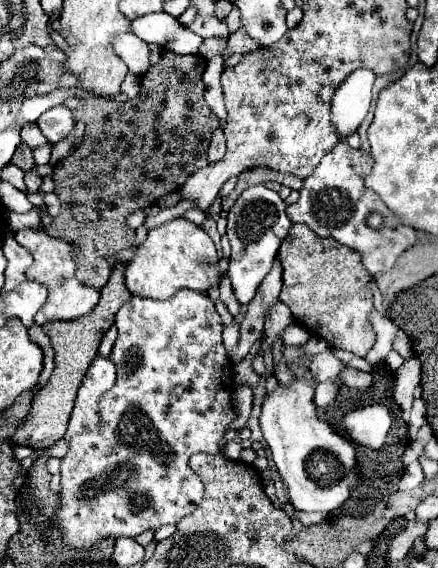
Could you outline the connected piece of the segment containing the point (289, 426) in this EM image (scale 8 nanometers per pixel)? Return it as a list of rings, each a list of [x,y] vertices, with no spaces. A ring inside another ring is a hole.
[[[293,378],[291,384],[283,386],[277,384],[273,392],[269,392],[263,398],[261,404],[261,416],[259,416],[259,426],[263,432],[263,438],[271,450],[271,458],[287,484],[287,494],[295,510],[303,512],[335,512],[345,504],[345,500],[351,496],[351,490],[357,486],[361,472],[357,470],[357,458],[355,458],[355,448],[351,440],[341,436],[327,420],[317,416],[317,404],[313,402],[315,390],[317,390],[319,380],[301,380]],[[323,450],[329,452],[337,458],[337,462],[343,466],[345,476],[331,484],[331,486],[319,486],[315,480],[309,478],[307,474],[307,456]]]

